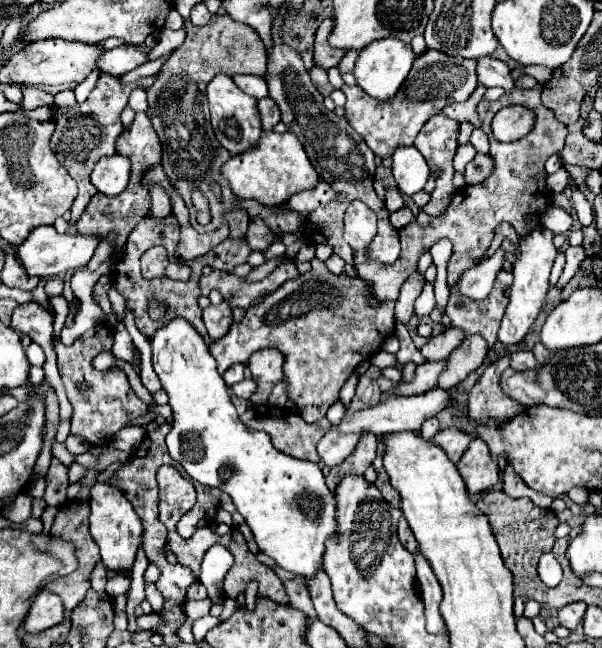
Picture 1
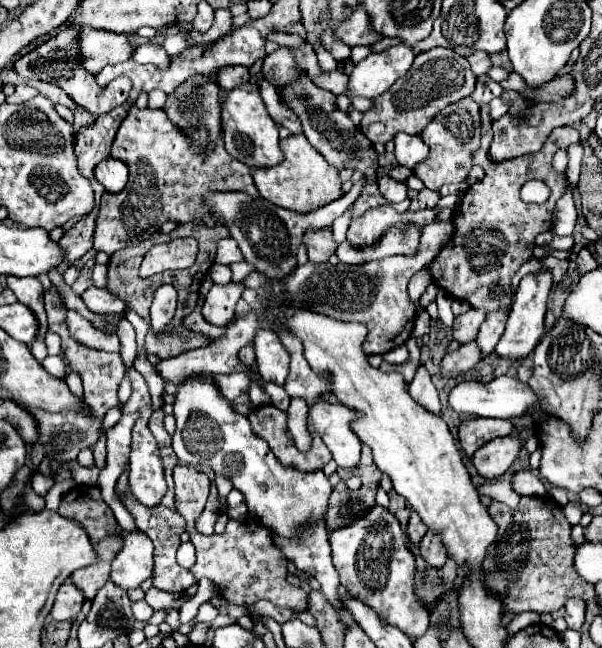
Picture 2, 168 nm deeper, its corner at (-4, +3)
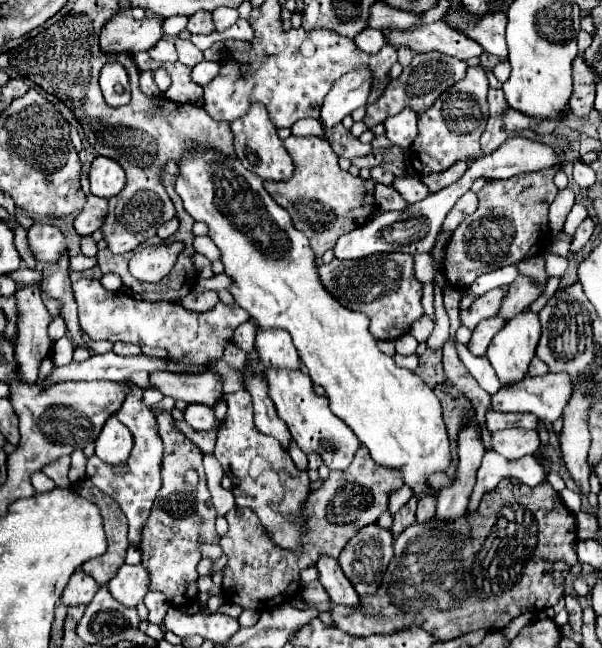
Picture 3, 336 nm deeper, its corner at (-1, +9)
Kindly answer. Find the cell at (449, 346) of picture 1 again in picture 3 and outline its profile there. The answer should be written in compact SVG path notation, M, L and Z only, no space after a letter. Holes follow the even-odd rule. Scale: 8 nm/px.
M493 289L489 293L485 293L483 297L475 299L473 305L467 311L461 311L461 323L465 327L469 327L469 329L475 329L479 321L489 319L489 317L495 317L499 313L499 307L501 307L503 297L505 297L505 291Z

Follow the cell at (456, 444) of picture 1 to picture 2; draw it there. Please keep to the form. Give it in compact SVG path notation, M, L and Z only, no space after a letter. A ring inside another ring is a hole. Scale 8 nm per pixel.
M466 419L458 429L460 449L470 457L478 447L494 437L504 437L514 431L514 425L506 419Z

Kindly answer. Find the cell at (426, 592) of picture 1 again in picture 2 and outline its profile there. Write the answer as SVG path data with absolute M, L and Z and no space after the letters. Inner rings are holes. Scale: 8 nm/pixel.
M428 531L428 533L424 535L424 539L420 541L418 549L420 549L420 557L422 557L430 567L434 567L434 569L442 569L442 567L444 567L444 563L446 563L446 551L444 551L444 547L440 545L440 537L438 537L436 533Z

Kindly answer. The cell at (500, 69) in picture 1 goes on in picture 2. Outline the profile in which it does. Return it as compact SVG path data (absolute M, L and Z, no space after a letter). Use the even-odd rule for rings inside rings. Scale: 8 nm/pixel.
M478 51L478 53L470 55L470 57L468 57L468 61L470 61L470 65L472 65L472 71L476 73L476 77L480 77L480 75L486 75L486 73L490 71L490 67L492 67L490 55L488 55L488 53L482 53L482 51Z

